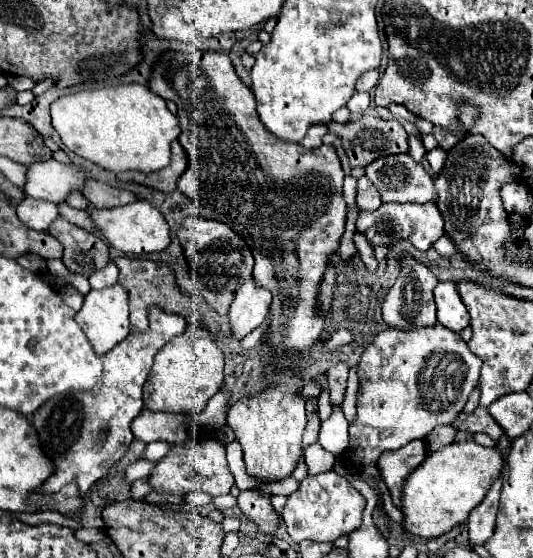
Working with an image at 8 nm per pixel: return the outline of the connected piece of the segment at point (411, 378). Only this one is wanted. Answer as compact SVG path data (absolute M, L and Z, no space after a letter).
M440 323L434 327L414 329L414 331L402 331L402 329L386 329L374 337L374 341L366 347L362 353L358 365L358 401L356 401L356 421L350 425L350 447L342 453L342 461L346 465L352 465L360 471L360 475L376 487L380 481L376 461L384 451L400 449L402 445L424 439L434 427L438 425L450 425L452 419L464 409L468 395L478 383L482 361L478 355L474 355L466 341L462 341L460 333L454 333L450 329L444 329Z

